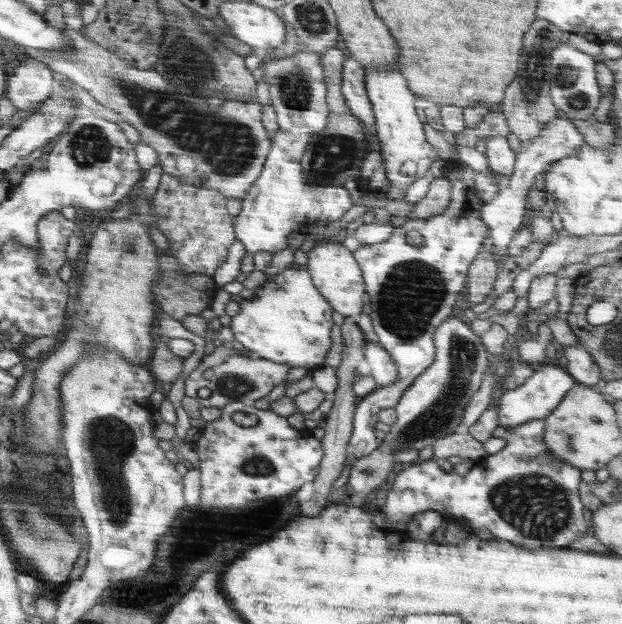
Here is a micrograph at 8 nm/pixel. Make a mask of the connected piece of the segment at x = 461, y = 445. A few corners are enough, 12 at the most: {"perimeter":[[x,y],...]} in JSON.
{"perimeter":[[467,432],[434,443],[432,458],[461,456],[482,462],[489,454]]}

